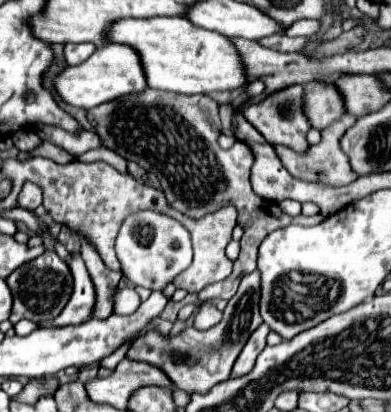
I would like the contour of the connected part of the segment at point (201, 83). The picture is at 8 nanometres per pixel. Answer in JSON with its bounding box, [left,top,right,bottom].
[105,16,245,94]

